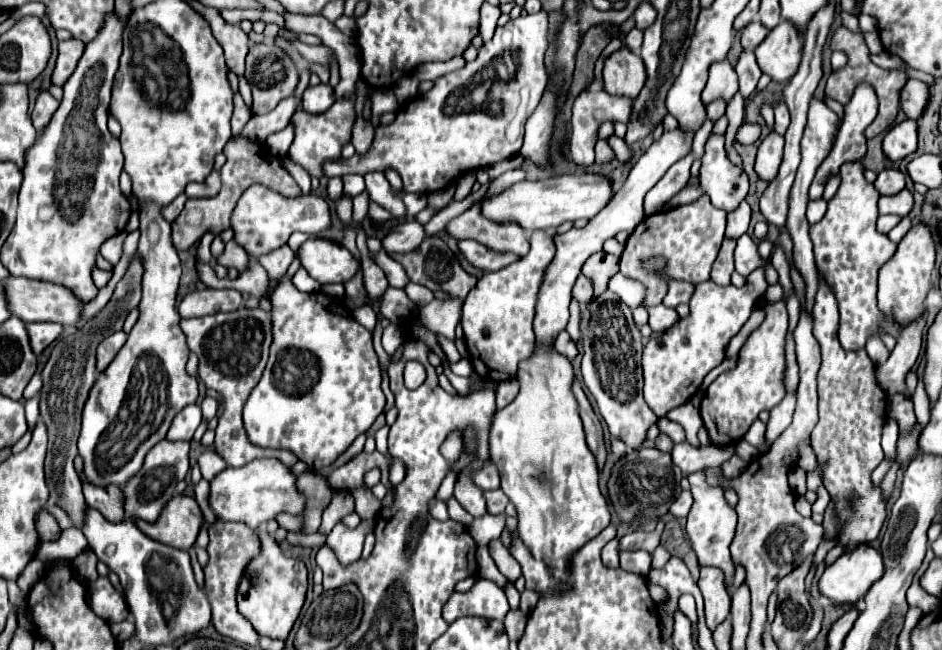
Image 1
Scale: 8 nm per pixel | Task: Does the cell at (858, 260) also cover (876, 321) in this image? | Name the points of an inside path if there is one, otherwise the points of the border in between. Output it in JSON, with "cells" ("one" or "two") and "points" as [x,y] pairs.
{"cells":"one","points":[[867,290]]}

